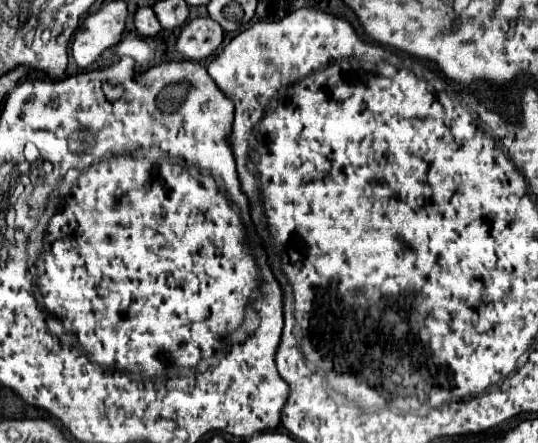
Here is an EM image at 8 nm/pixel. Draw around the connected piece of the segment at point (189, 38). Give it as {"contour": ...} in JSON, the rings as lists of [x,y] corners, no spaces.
{"contour":[[[198,17],[188,21],[178,35],[176,49],[192,61],[210,57],[224,41],[222,27],[212,17]]]}

